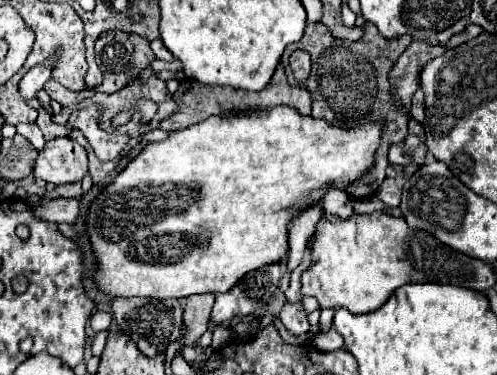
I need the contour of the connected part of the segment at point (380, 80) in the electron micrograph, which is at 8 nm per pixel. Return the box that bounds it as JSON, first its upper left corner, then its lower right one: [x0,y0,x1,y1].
[280,22,412,198]

